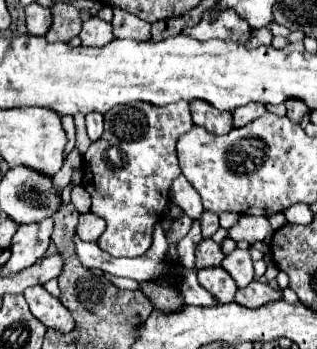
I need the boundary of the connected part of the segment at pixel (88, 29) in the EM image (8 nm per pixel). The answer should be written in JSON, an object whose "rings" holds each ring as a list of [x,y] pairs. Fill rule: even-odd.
{"rings":[[[92,17],[82,25],[80,39],[82,39],[82,45],[86,45],[86,47],[104,47],[114,39],[112,25],[104,23],[98,17]]]}

